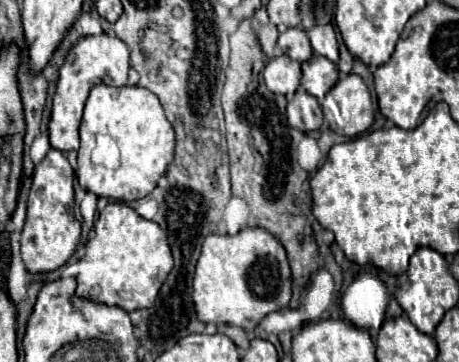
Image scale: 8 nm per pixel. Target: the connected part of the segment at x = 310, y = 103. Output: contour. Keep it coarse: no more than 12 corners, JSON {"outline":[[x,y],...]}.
{"outline":[[302,87],[288,101],[288,123],[302,133],[322,125],[316,97]]}

